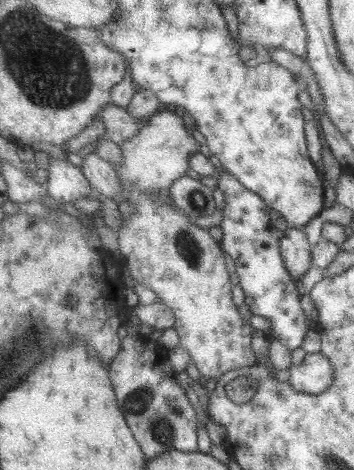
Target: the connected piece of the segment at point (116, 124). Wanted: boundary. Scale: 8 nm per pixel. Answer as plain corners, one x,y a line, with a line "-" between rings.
112,103
106,105
99,116
102,123
106,125
106,134
98,140
104,139
123,144
138,134
143,125
143,122
134,117
127,108

